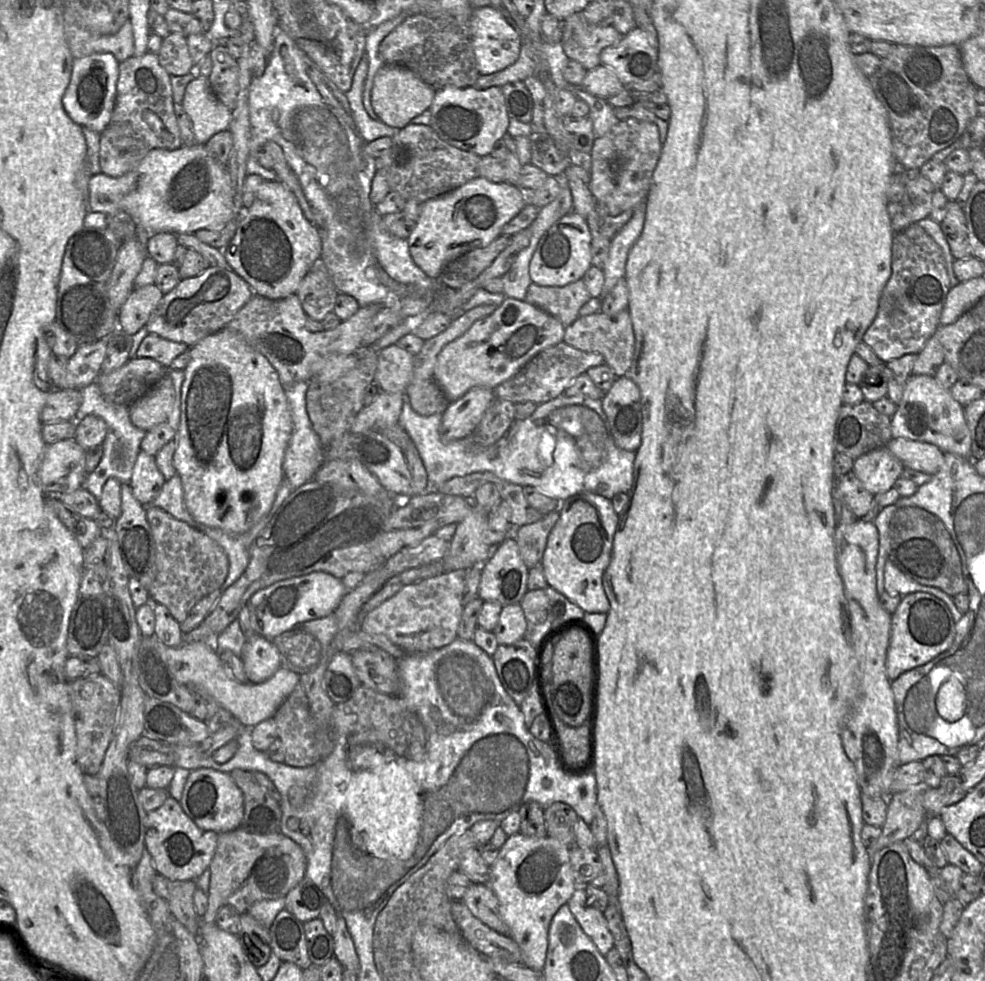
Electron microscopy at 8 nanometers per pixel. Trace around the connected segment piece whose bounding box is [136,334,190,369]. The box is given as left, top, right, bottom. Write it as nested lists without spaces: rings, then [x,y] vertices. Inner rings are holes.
[[[148,334],[142,340],[136,356],[156,360],[168,369],[171,362],[189,348],[184,343],[172,342],[156,334]]]

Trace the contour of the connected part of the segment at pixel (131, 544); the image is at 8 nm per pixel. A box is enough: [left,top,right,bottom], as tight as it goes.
[114,484,229,623]

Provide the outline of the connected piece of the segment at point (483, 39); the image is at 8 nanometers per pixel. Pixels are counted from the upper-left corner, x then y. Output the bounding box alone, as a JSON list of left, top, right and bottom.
[470,7,523,75]

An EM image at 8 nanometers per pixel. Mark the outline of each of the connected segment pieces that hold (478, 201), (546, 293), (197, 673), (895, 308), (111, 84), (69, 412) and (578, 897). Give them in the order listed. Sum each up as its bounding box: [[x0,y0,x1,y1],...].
[[407,177,527,281],[524,279,591,328],[165,641,300,728],[863,223,950,363],[62,53,119,133],[41,389,81,423],[567,885,614,956]]

